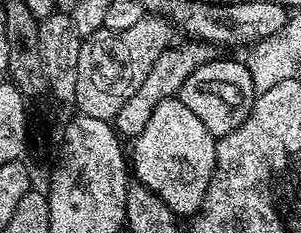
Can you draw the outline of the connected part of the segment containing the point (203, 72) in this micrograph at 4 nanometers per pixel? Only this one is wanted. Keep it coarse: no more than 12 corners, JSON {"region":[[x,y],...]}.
{"region":[[215,57],[186,78],[180,98],[215,137],[250,116],[245,62]]}

